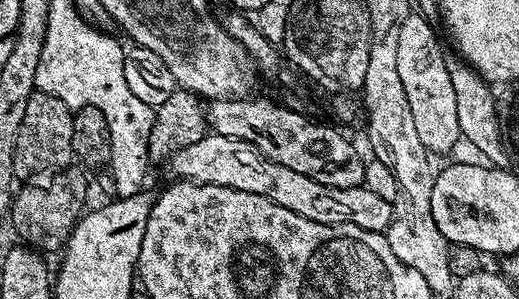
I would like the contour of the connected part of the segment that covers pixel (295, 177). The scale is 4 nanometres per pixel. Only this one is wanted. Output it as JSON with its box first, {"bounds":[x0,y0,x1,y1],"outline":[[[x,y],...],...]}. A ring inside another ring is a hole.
{"bounds":[170,132,394,232],"outline":[[[209,132],[202,140],[186,144],[186,148],[174,152],[170,159],[171,166],[177,179],[254,192],[254,196],[266,196],[266,200],[282,204],[282,208],[290,208],[290,212],[298,212],[298,216],[306,216],[306,220],[314,220],[318,224],[339,226],[345,222],[370,232],[384,232],[394,221],[393,203],[382,200],[382,196],[370,192],[363,185],[354,188],[332,188],[318,184],[317,181],[310,180],[285,165],[268,160],[258,148],[245,140],[215,132]]]}

